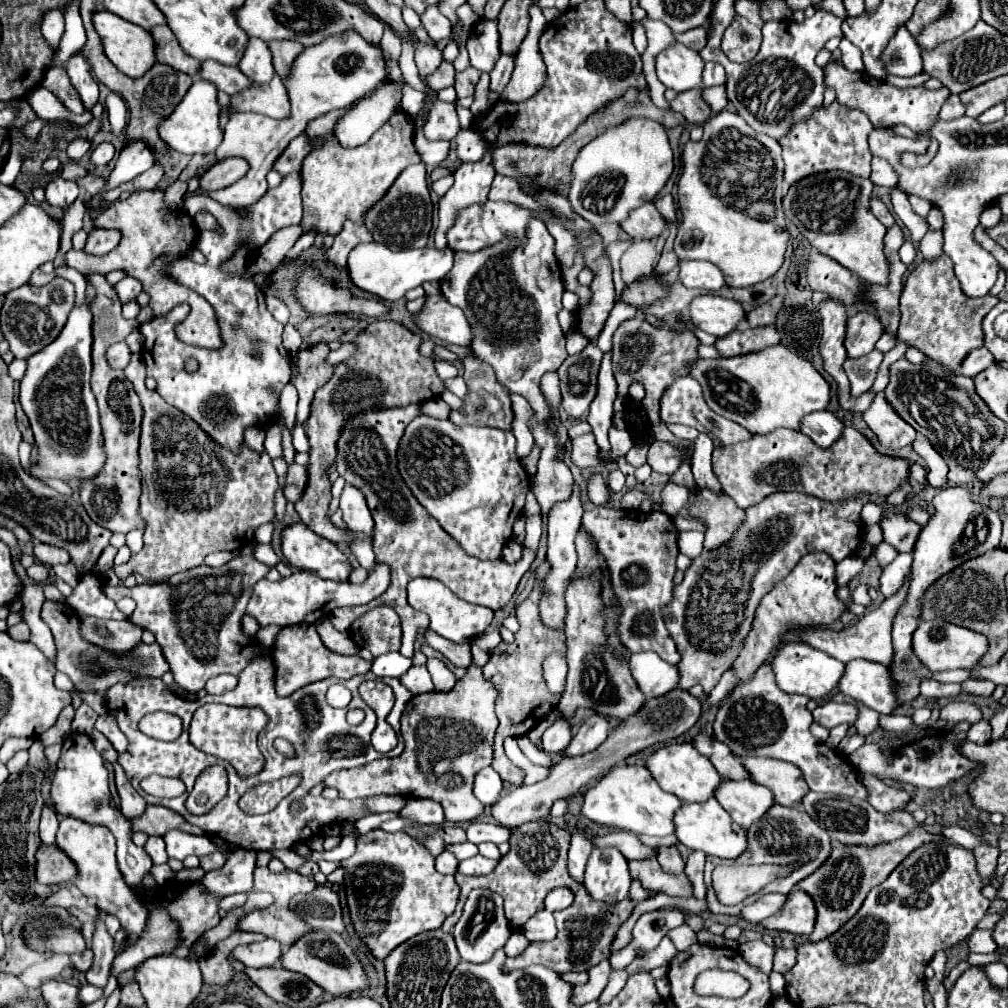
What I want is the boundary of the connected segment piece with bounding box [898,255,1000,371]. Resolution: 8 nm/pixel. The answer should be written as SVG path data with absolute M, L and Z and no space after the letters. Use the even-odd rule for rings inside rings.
M942 255L936 263L920 263L908 275L900 297L902 319L898 335L908 347L919 349L926 357L955 371L970 351L984 345L982 319L998 301L996 295L984 295L978 299L966 297L956 283L952 261L948 255Z

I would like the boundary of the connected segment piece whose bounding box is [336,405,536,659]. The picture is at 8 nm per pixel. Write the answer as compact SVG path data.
M408 405L392 411L374 411L368 415L360 415L348 427L344 427L344 435L340 435L336 467L338 473L346 479L346 483L360 489L368 501L368 507L374 517L374 555L376 561L384 561L392 569L390 587L374 601L368 603L370 609L378 605L392 607L402 621L402 647L400 653L408 659L414 657L414 639L428 627L428 615L414 611L406 601L406 585L416 577L432 577L442 581L454 595L460 599L490 607L492 611L502 609L514 595L518 581L530 569L536 551L524 546L525 519L520 517L513 525L515 540L522 546L522 559L516 565L508 565L506 561L478 561L476 557L466 555L466 551L450 539L444 529L424 511L424 507L414 499L396 469L396 451L398 441L404 433L404 427L420 415L420 405Z

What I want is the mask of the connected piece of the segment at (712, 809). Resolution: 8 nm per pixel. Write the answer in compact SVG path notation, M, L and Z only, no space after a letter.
M714 797L704 803L682 803L682 807L674 813L674 829L682 845L692 851L702 851L706 855L736 859L740 853L744 853L746 847L746 829L738 827L738 823L730 819L730 815L720 807Z

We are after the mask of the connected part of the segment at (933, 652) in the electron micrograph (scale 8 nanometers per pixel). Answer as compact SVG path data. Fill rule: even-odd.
M921 621L913 633L912 648L920 661L932 671L948 671L948 669L970 669L978 665L980 655L988 649L988 641L984 635L976 631L968 631L964 627L946 623L946 621Z

